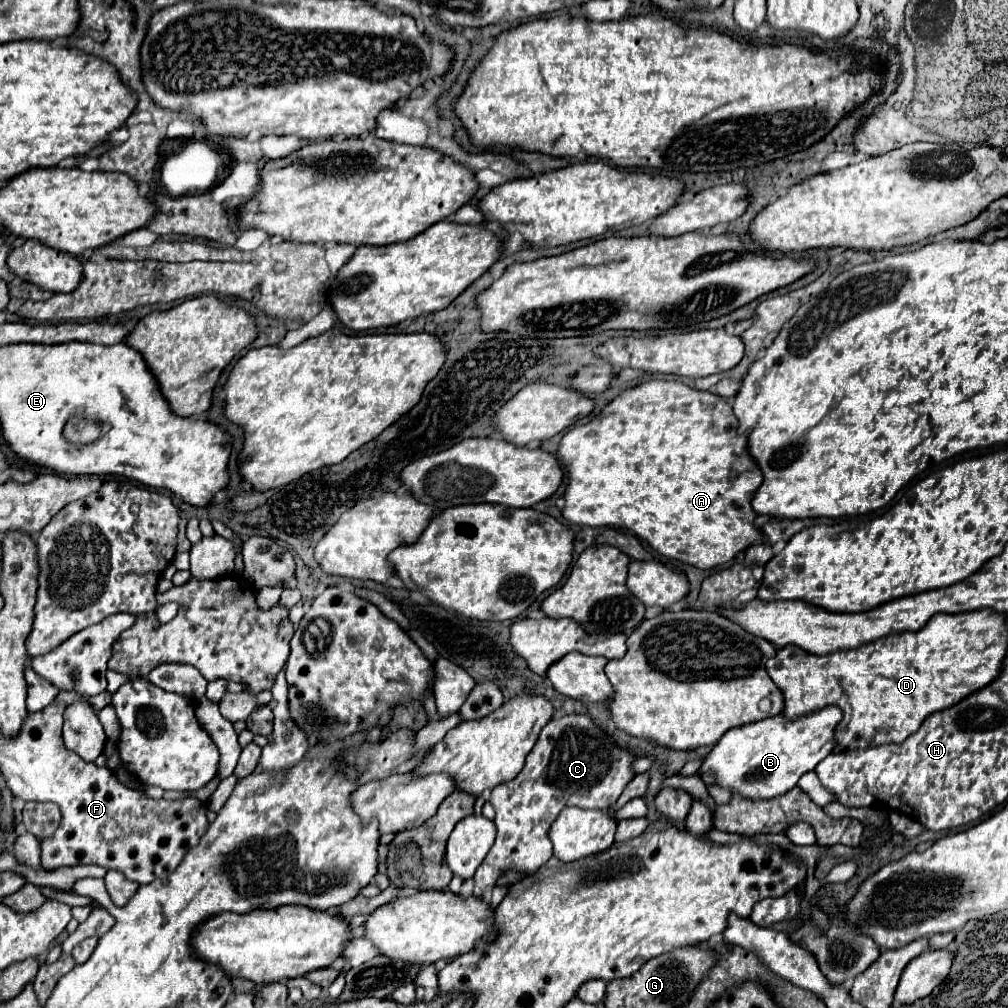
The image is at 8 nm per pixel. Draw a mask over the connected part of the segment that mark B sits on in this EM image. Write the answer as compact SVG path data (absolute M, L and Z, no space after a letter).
M829 705L829 707L823 707L815 713L811 713L811 715L803 715L801 719L787 719L785 715L777 715L777 717L767 717L767 719L755 721L749 725L735 727L719 739L715 749L703 761L699 773L713 771L719 787L727 787L731 791L737 791L747 799L773 799L773 797L783 795L785 791L793 789L803 773L813 771L833 751L835 727L839 725L841 719L843 719L843 713L839 711L839 707Z

